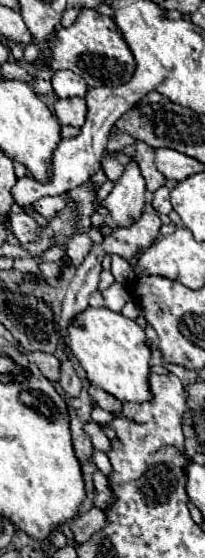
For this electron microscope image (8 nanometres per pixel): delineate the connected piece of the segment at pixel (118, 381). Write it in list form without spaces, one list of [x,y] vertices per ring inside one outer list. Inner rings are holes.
[[[87,307],[69,323],[67,347],[85,369],[87,379],[119,401],[147,401],[151,397],[147,391],[151,349],[145,345],[145,331],[133,319],[107,307]]]

